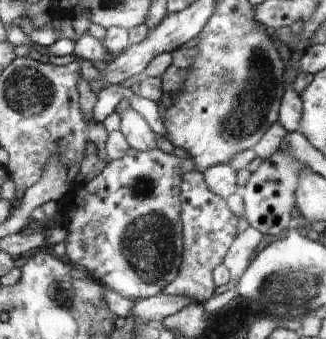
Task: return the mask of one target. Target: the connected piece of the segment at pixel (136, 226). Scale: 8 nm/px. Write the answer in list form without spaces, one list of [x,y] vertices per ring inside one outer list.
[[[129,148],[123,158],[113,159],[89,182],[80,179],[57,202],[62,216],[61,223],[67,229],[64,240],[67,258],[95,282],[128,300],[156,296],[172,283],[179,273],[183,253],[181,238],[180,185],[183,160],[161,149],[134,150]]]

